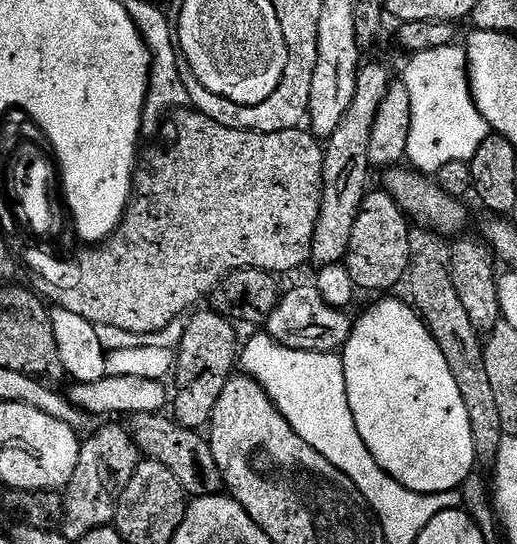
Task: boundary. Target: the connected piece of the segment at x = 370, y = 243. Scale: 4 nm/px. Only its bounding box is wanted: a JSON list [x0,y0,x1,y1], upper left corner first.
[346,190,413,294]

